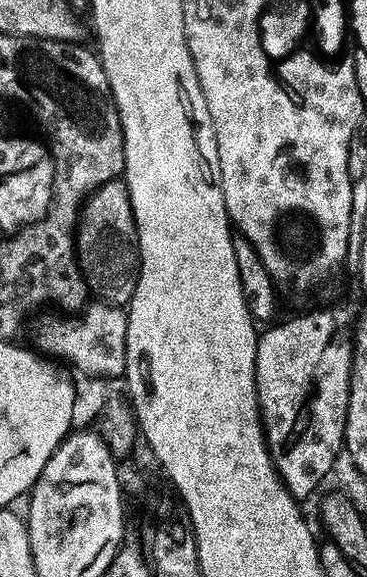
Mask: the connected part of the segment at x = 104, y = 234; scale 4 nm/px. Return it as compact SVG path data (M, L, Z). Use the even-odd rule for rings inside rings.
M124 179L98 188L85 200L75 228L75 255L88 291L106 304L128 306L141 276L137 247L137 219Z

